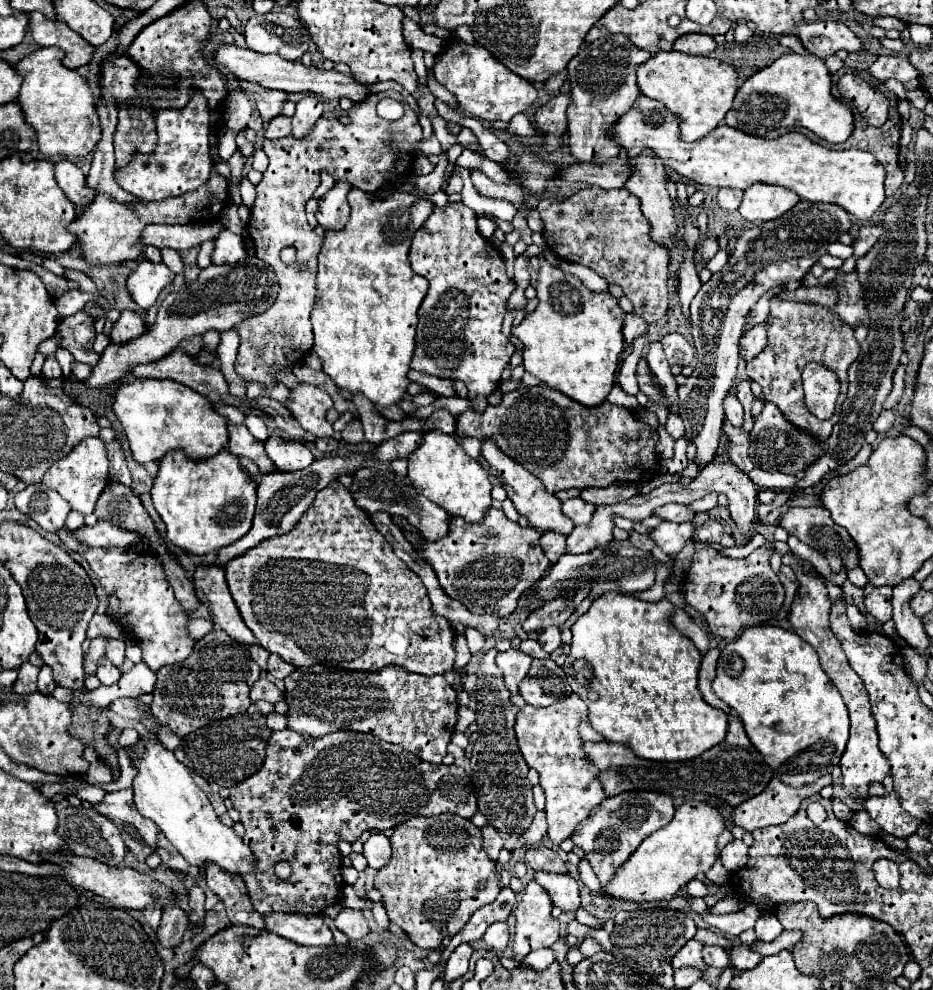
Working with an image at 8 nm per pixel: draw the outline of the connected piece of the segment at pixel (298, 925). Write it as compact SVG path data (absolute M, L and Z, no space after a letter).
M266 914L264 924L268 932L274 932L286 940L302 946L328 946L334 944L332 932L324 924L320 914Z

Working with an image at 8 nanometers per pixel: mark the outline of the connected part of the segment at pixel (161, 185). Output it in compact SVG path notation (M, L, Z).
M200 92L192 96L192 104L184 110L160 112L156 118L158 126L158 144L152 154L136 154L132 164L124 172L114 172L116 182L126 192L134 194L140 200L166 200L168 196L180 196L192 188L200 188L208 180L212 162L208 160L208 132L210 116L208 104Z

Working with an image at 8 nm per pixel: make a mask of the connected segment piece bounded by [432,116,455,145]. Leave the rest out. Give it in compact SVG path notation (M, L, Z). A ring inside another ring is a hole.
M436 116L432 119L432 126L435 132L435 136L441 145L443 145L442 142L455 143L454 138L450 138L454 136L450 135L450 132L446 127L446 123L447 121L444 120L441 116Z

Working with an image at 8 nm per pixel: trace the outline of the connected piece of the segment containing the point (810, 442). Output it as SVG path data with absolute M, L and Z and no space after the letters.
M764 402L762 412L754 418L754 428L750 432L750 458L754 460L754 466L768 470L768 472L784 472L784 474L798 474L806 470L814 460L820 458L824 452L824 446L810 438L806 432L794 428L788 420L784 420L782 412Z

